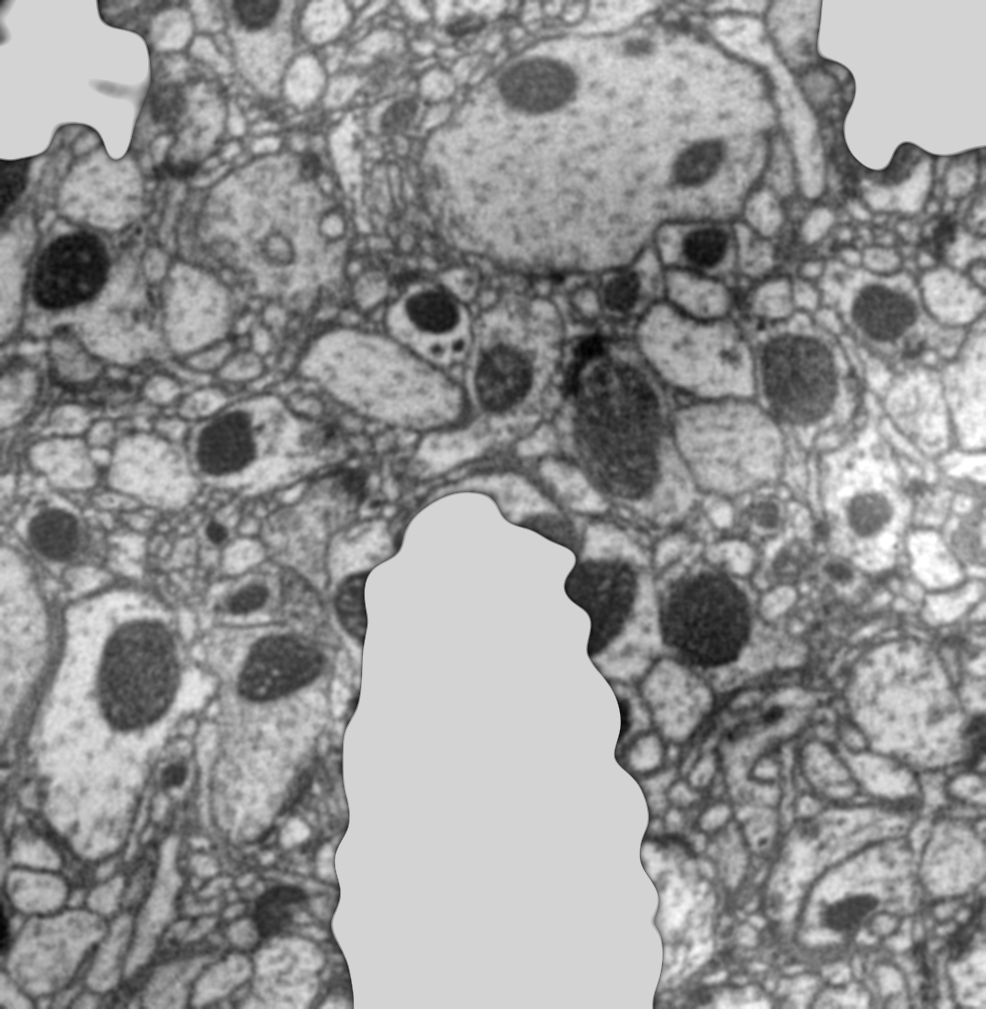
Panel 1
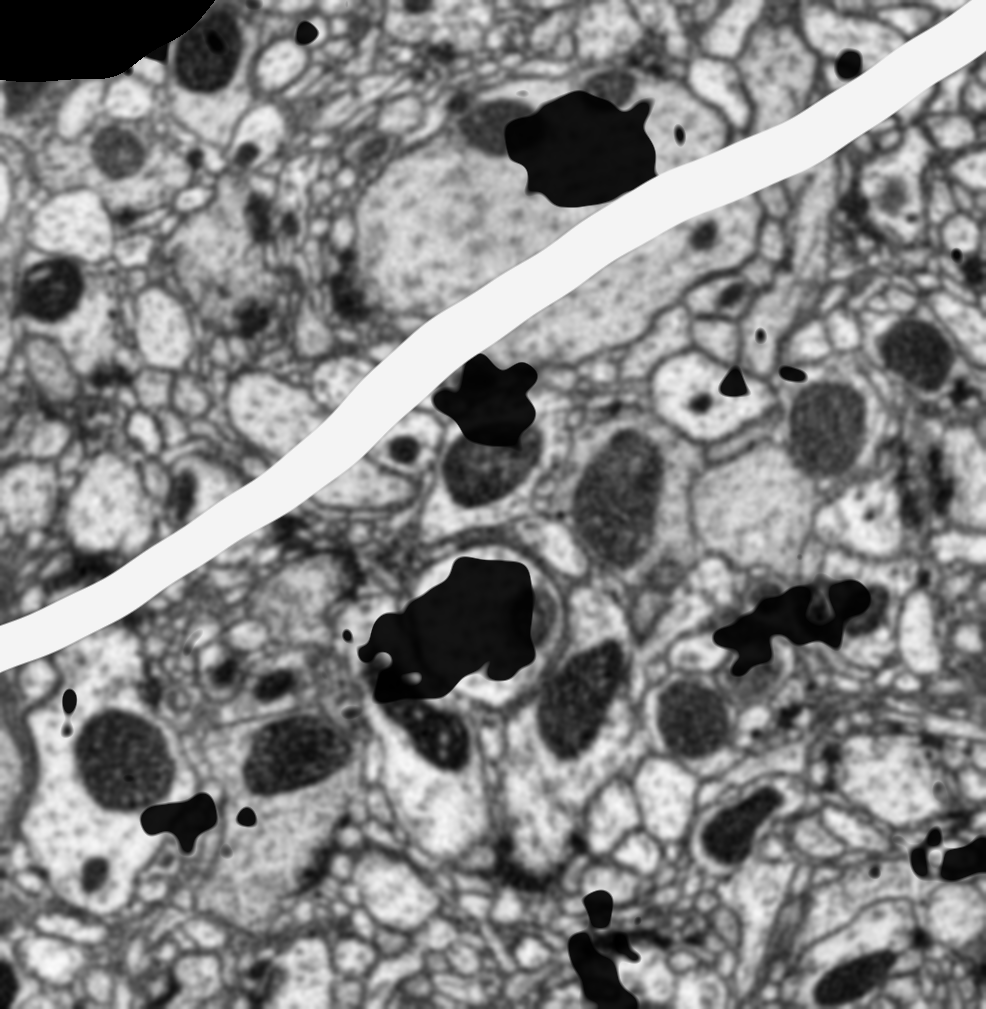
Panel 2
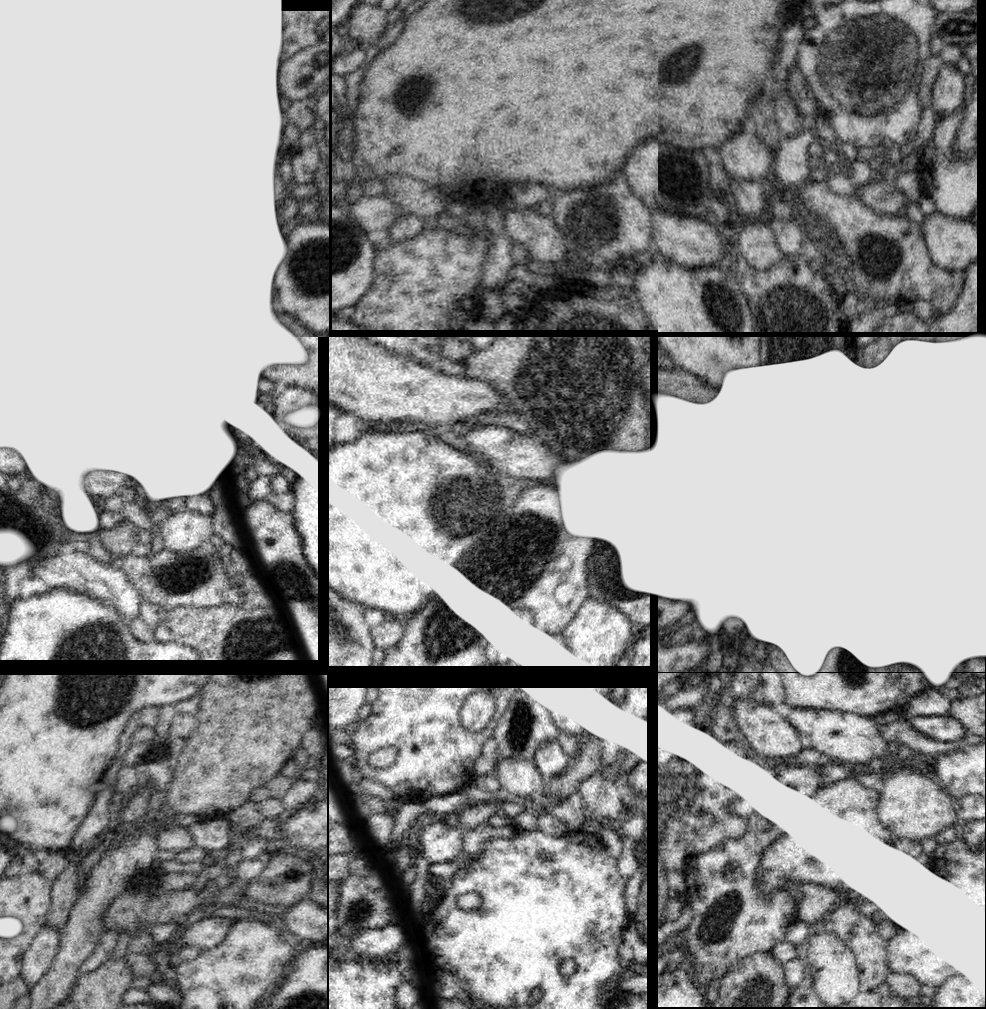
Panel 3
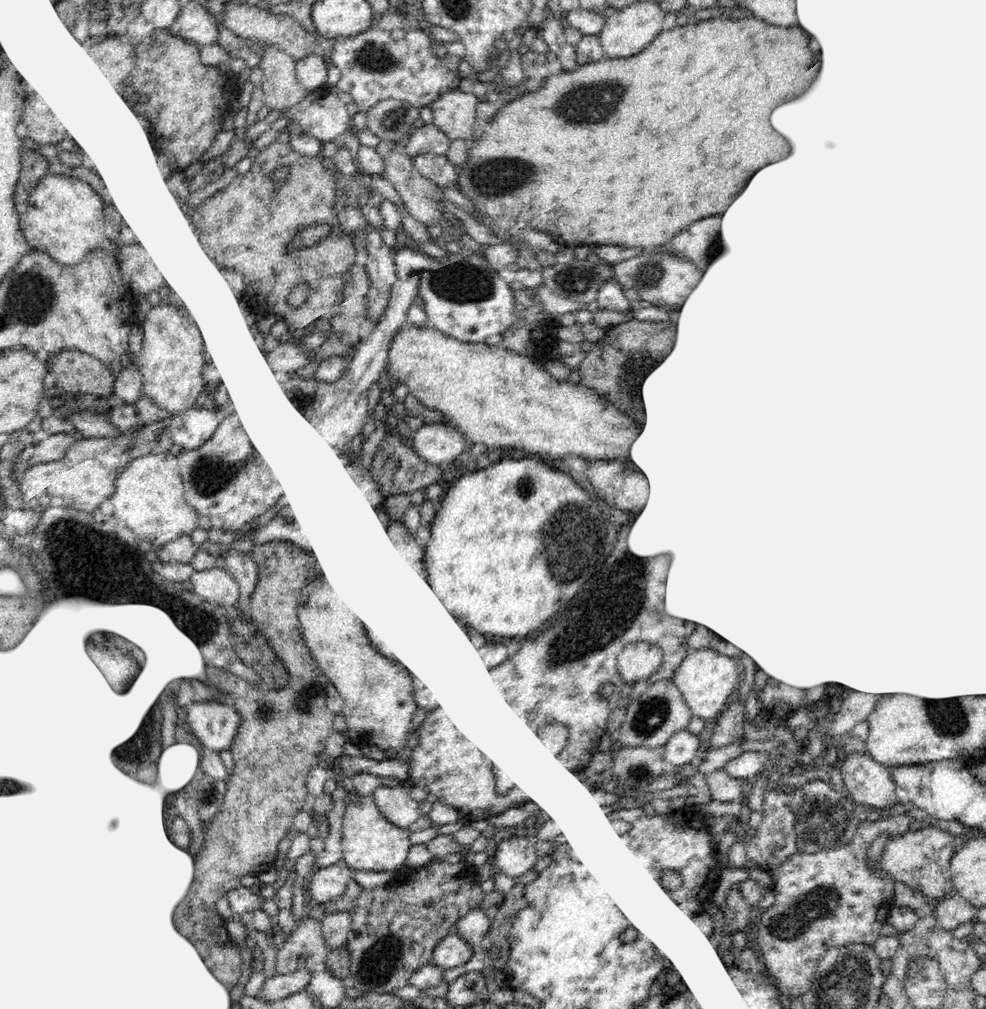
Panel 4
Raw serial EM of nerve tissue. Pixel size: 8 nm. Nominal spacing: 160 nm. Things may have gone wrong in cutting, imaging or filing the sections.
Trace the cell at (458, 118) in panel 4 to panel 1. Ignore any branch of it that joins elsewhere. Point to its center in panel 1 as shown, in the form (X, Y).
(437, 84)

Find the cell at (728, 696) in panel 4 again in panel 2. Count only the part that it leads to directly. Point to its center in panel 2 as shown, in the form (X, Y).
(665, 792)

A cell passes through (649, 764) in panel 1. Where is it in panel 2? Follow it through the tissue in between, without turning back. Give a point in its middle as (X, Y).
(645, 854)

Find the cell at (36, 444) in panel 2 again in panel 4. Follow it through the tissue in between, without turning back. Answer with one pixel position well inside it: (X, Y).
(57, 446)

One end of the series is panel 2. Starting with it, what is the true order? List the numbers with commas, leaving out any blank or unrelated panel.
2, 1, 3, 4

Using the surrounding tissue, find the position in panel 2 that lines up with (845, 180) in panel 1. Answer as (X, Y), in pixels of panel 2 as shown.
(855, 236)

